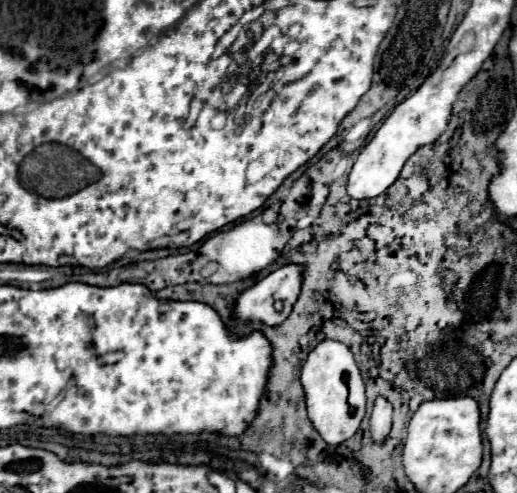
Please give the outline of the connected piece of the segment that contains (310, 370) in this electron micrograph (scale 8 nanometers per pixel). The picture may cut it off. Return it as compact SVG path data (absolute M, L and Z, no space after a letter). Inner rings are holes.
M338 340L320 342L306 360L304 368L304 390L308 402L308 416L318 430L318 434L328 444L346 442L360 426L366 414L366 396L364 380L354 362L350 348Z

